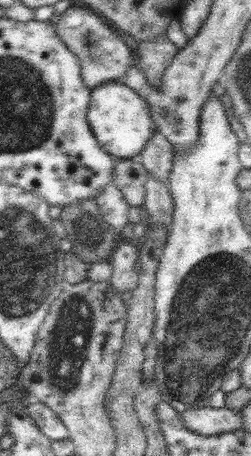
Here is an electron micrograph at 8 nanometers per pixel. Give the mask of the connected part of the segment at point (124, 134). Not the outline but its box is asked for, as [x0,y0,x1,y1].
[87,81,157,158]

